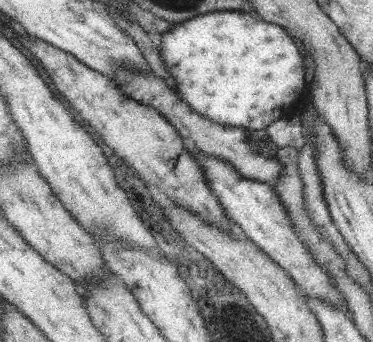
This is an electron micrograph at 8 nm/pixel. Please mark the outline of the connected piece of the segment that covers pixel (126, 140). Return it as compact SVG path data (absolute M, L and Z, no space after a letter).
M24 31L18 33L28 37L24 39L23 45L43 63L62 97L70 102L83 119L94 127L104 144L112 149L111 154L117 163L134 169L144 182L155 185L173 202L207 219L212 227L232 235L234 239L250 241L225 214L225 209L209 188L203 169L188 150L190 142L157 109L132 99L116 85L116 81L84 65L74 54Z

